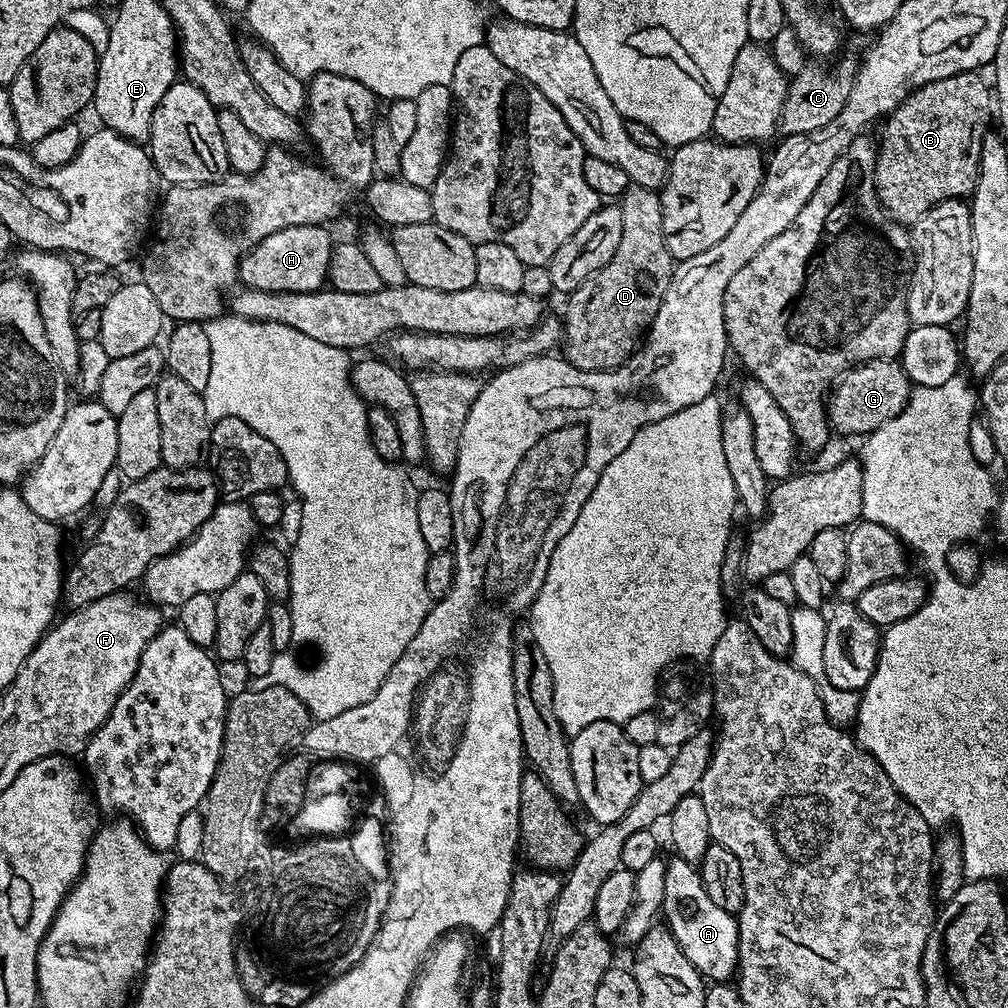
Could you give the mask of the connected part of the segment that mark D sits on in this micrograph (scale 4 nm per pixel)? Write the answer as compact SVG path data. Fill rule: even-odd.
M629 183L618 203L622 210L622 239L618 241L618 250L614 250L614 258L602 266L578 290L567 297L568 305L562 315L562 355L578 370L587 372L605 372L622 366L640 347L646 333L651 328L658 314L658 306L662 306L662 298L670 286L670 278L674 261L670 250L666 250L666 238L662 230L662 202L657 189L647 188Z

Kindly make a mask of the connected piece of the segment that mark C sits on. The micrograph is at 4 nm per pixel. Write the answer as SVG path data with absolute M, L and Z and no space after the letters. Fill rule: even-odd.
M843 56L835 61L837 64L829 72L820 65L823 63L812 62L797 76L791 77L778 125L781 137L822 130L822 126L834 122L834 118L842 114L842 106L846 106L846 98L850 98L850 90L858 67L857 57Z

